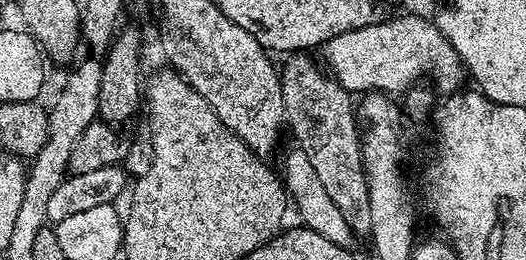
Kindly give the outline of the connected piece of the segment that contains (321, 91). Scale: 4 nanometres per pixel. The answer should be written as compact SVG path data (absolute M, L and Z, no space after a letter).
M290 54L285 57L286 65L281 65L280 73L283 86L284 110L288 130L294 134L293 143L308 154L308 162L316 170L316 178L324 185L324 190L336 202L344 222L355 234L369 233L372 226L372 206L370 205L370 187L366 181L366 167L362 165L362 137L360 120L356 115L356 100L341 82L334 79L321 63L313 60L310 54Z

